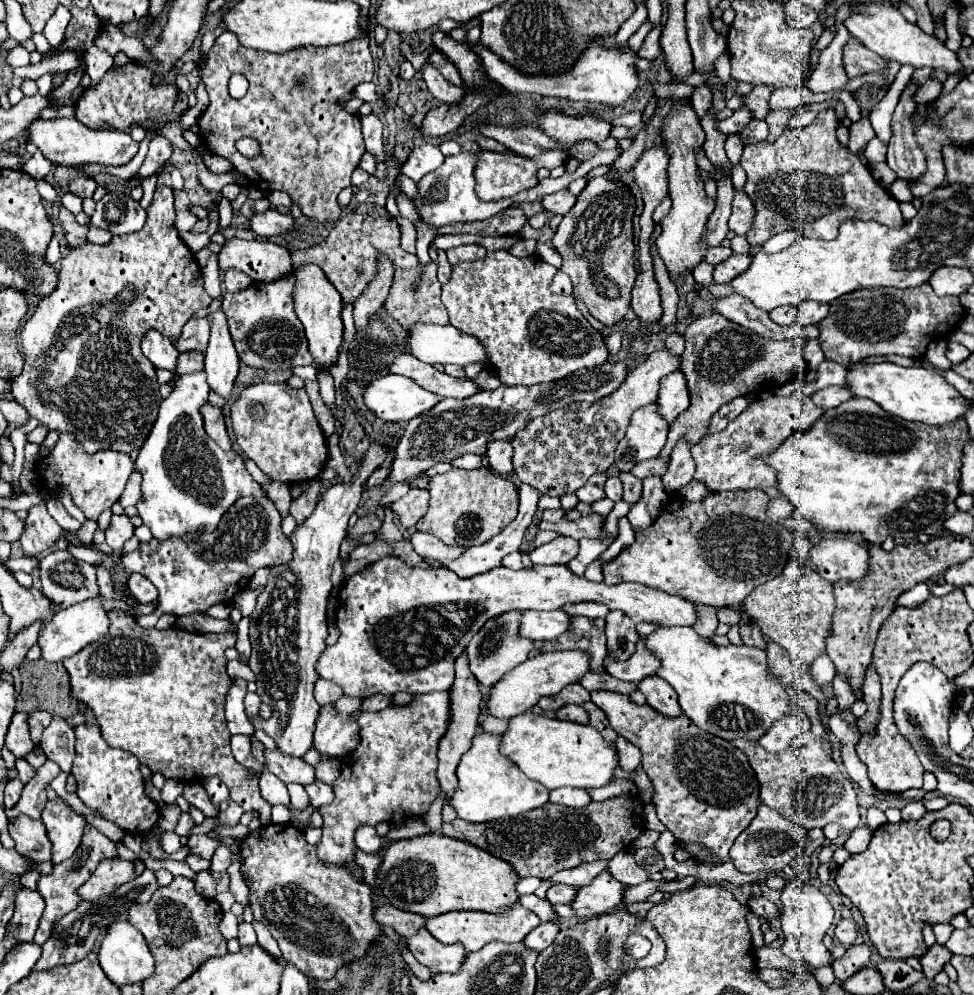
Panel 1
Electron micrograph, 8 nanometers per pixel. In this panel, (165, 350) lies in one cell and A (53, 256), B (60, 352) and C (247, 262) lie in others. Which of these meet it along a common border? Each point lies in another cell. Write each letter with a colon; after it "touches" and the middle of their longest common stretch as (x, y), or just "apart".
A: apart
B: touches (141, 348)
C: apart

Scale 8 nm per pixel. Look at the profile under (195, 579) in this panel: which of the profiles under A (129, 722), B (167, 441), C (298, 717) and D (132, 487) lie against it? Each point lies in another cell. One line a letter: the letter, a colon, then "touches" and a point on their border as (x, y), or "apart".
A: touches (141, 626)
B: touches (216, 523)
C: touches (291, 558)
D: apart

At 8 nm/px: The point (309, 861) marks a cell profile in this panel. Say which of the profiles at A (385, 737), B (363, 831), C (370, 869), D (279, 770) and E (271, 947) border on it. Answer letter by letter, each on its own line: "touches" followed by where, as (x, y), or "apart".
A: touches (337, 864)
B: apart
C: touches (368, 885)
D: apart
E: touches (271, 935)

